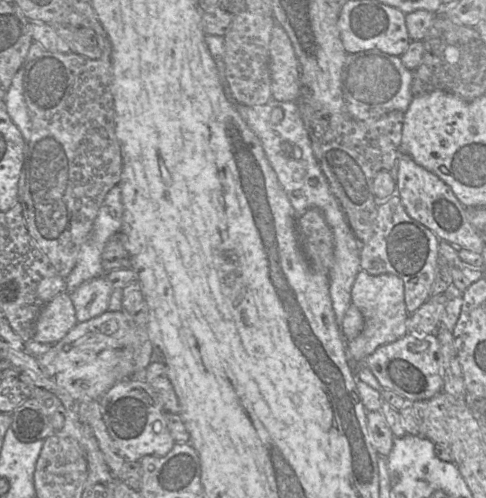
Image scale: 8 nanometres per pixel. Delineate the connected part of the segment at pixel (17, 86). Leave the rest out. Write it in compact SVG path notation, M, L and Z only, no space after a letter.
M24 64L14 75L11 85L5 95L4 103L12 122L20 130L25 141L25 152L31 137L31 121L23 94Z

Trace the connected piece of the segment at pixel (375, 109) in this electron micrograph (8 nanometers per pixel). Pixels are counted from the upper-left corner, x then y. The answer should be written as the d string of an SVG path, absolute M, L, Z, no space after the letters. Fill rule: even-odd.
M378 49L347 53L342 68L342 92L345 112L357 120L378 118L392 111L405 113L413 100L411 83L413 71L407 69L401 58Z

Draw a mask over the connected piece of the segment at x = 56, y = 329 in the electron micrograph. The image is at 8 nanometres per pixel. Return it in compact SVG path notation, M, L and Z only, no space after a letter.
M59 293L40 311L35 323L33 340L55 344L77 323L70 293Z

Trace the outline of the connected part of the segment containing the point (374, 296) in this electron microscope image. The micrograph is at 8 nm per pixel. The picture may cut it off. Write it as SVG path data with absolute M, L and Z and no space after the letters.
M360 270L352 286L351 302L352 305L359 309L364 317L364 328L362 332L357 337L347 342L347 353L349 359L353 361L353 368L355 368L355 363L365 360L366 357L373 353L378 347L392 343L406 334L409 334L406 327L406 321L410 314L406 310L404 301L404 285L403 281L396 275L371 275Z

